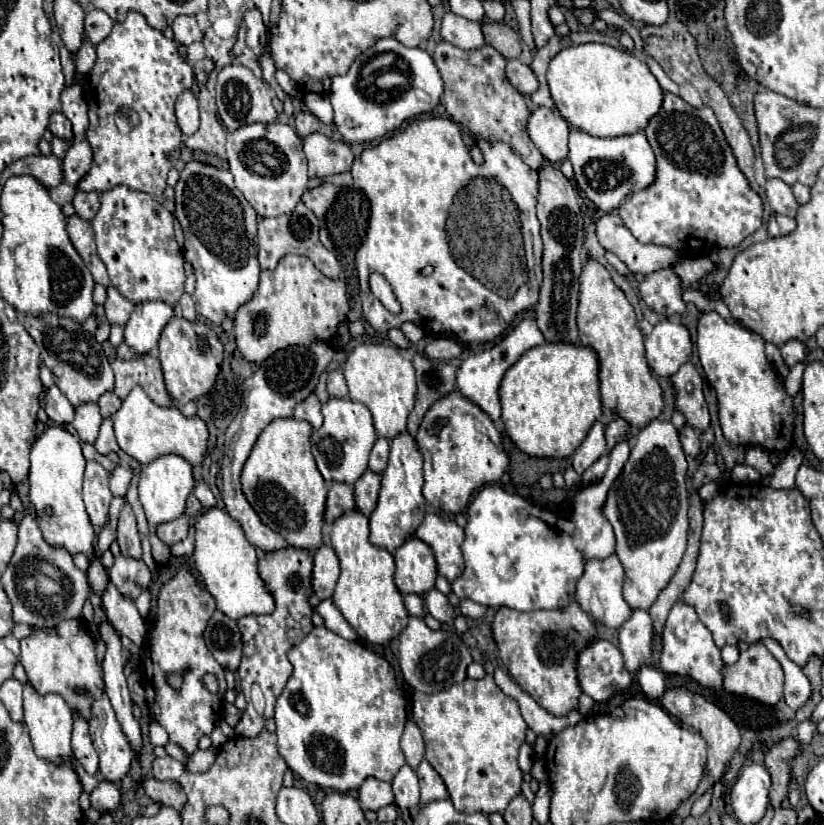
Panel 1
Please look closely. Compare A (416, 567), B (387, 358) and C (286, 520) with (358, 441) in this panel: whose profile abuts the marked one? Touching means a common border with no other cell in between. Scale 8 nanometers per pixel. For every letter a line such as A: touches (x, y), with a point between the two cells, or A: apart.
A: apart
B: touches (369, 411)
C: touches (315, 460)

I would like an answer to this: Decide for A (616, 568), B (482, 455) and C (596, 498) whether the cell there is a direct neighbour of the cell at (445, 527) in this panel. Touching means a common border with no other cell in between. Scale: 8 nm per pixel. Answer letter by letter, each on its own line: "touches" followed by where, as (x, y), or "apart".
A: apart
B: touches (444, 514)
C: touches (462, 557)

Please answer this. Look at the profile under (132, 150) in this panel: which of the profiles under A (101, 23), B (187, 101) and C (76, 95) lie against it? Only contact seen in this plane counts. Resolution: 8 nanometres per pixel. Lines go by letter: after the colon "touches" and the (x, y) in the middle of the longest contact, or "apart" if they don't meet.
A: touches (107, 36)
B: touches (175, 114)
C: touches (87, 109)

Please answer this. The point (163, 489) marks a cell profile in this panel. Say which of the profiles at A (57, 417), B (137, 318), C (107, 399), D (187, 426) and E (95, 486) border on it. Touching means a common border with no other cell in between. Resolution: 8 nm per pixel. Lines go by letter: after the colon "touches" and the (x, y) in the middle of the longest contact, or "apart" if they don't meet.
A: apart
B: apart
C: apart
D: touches (170, 453)
E: apart

